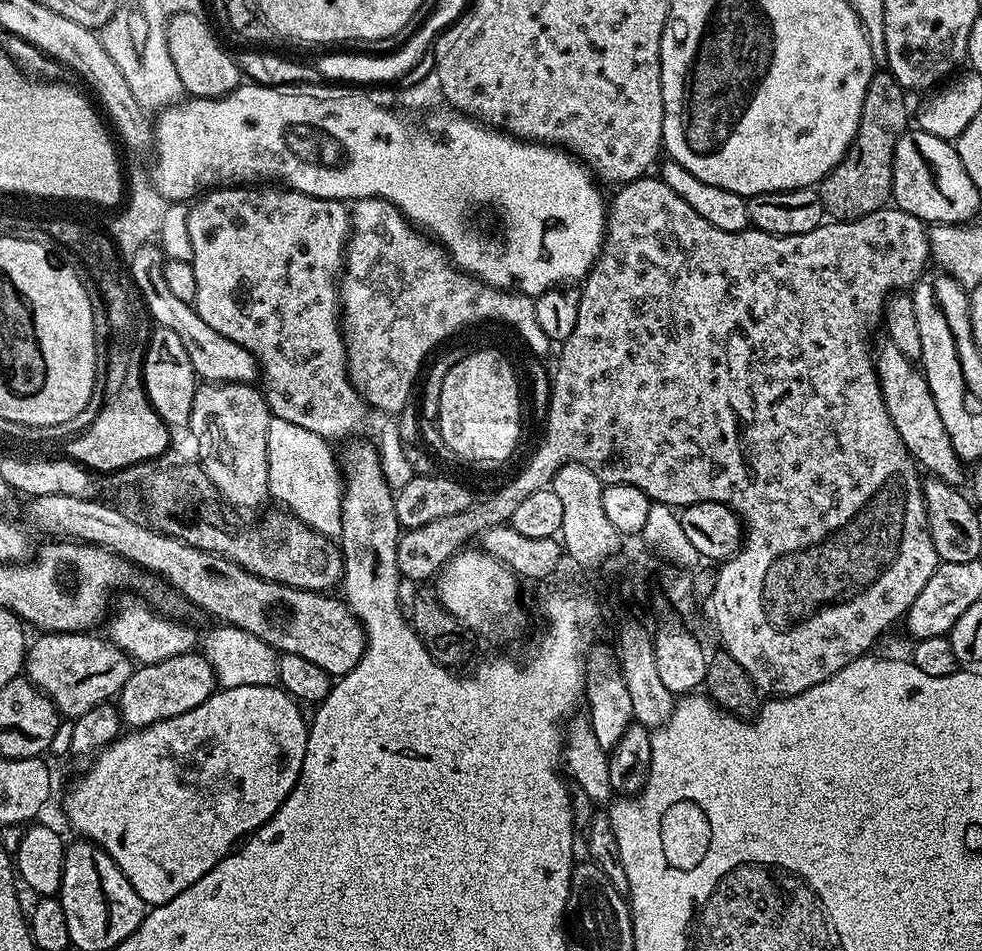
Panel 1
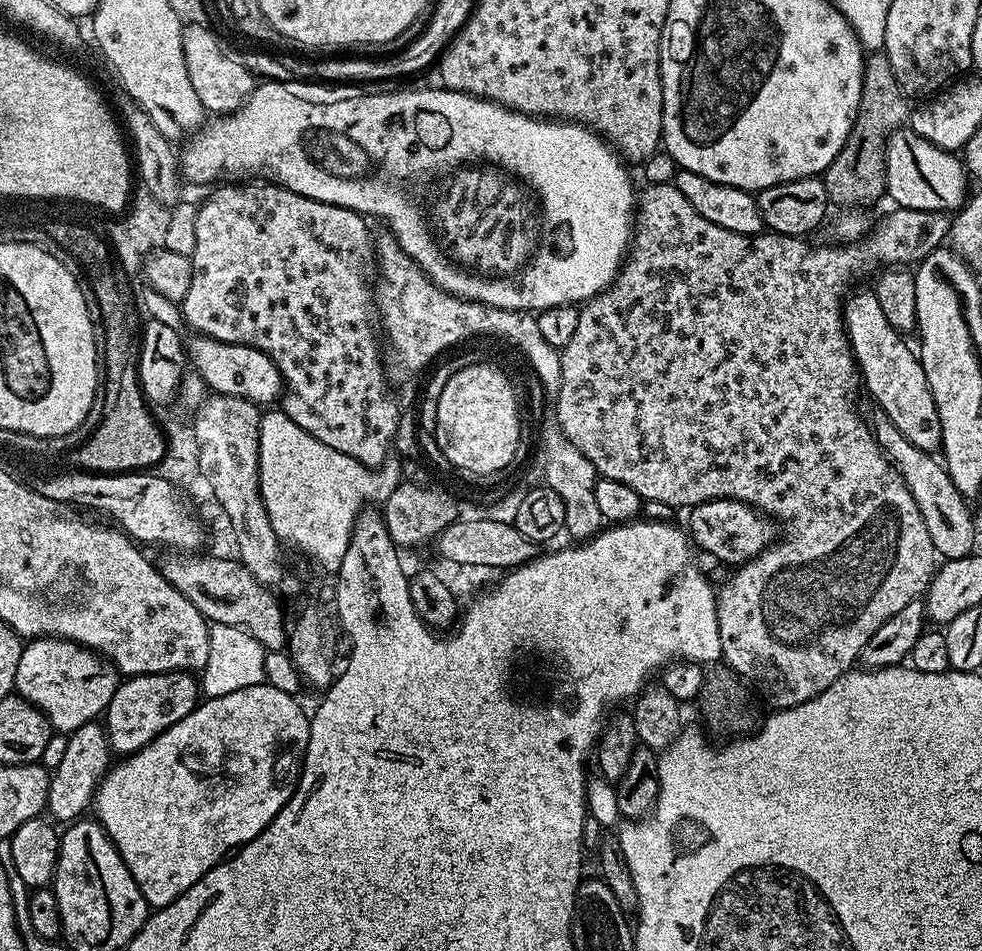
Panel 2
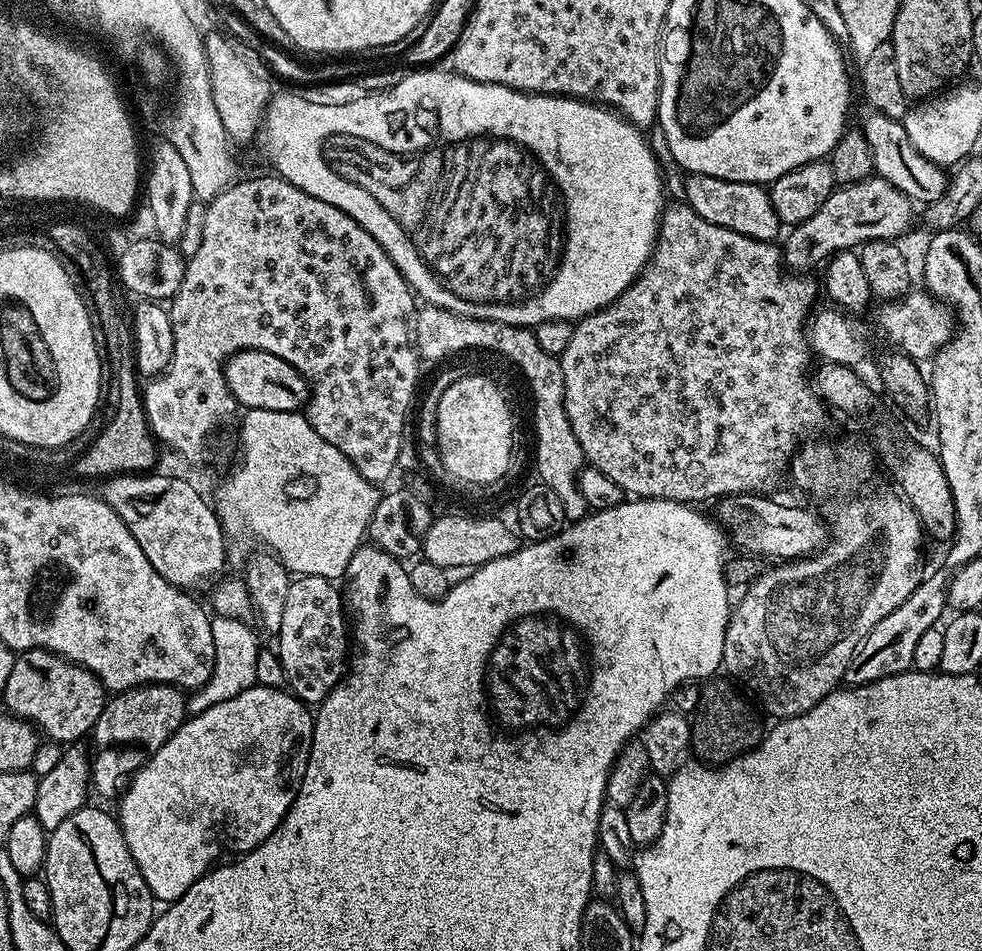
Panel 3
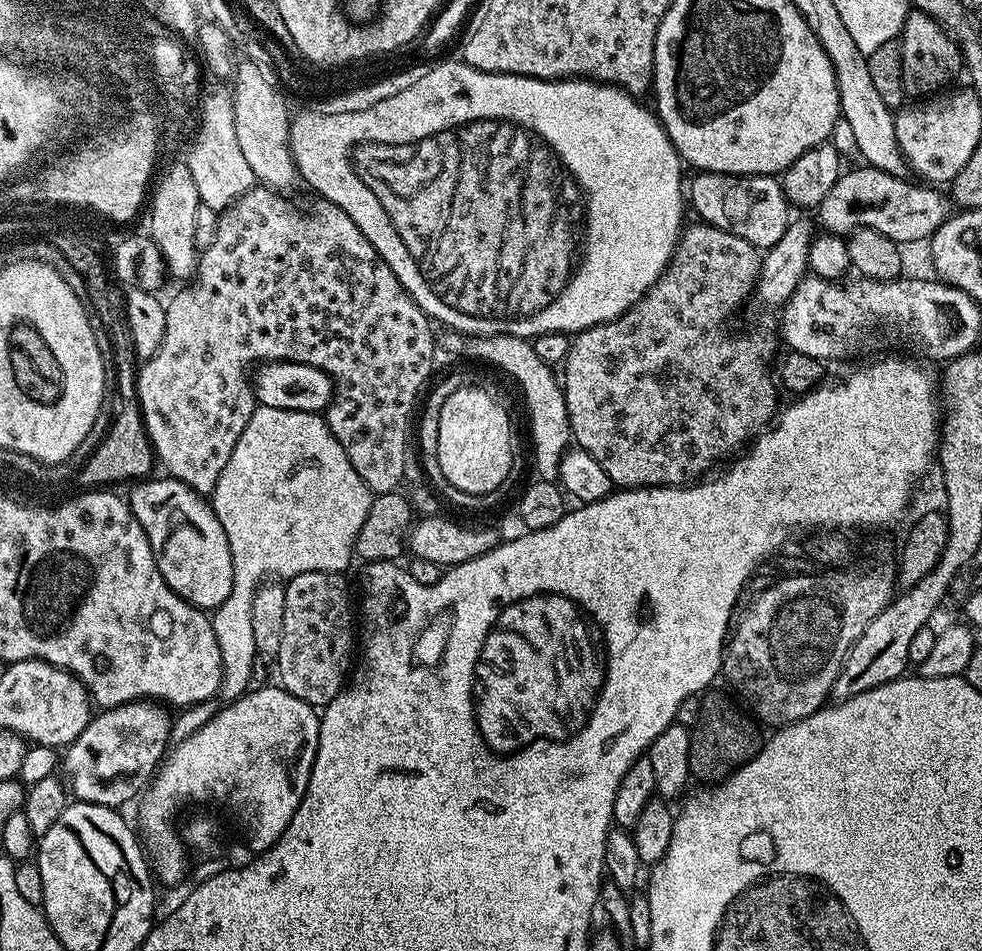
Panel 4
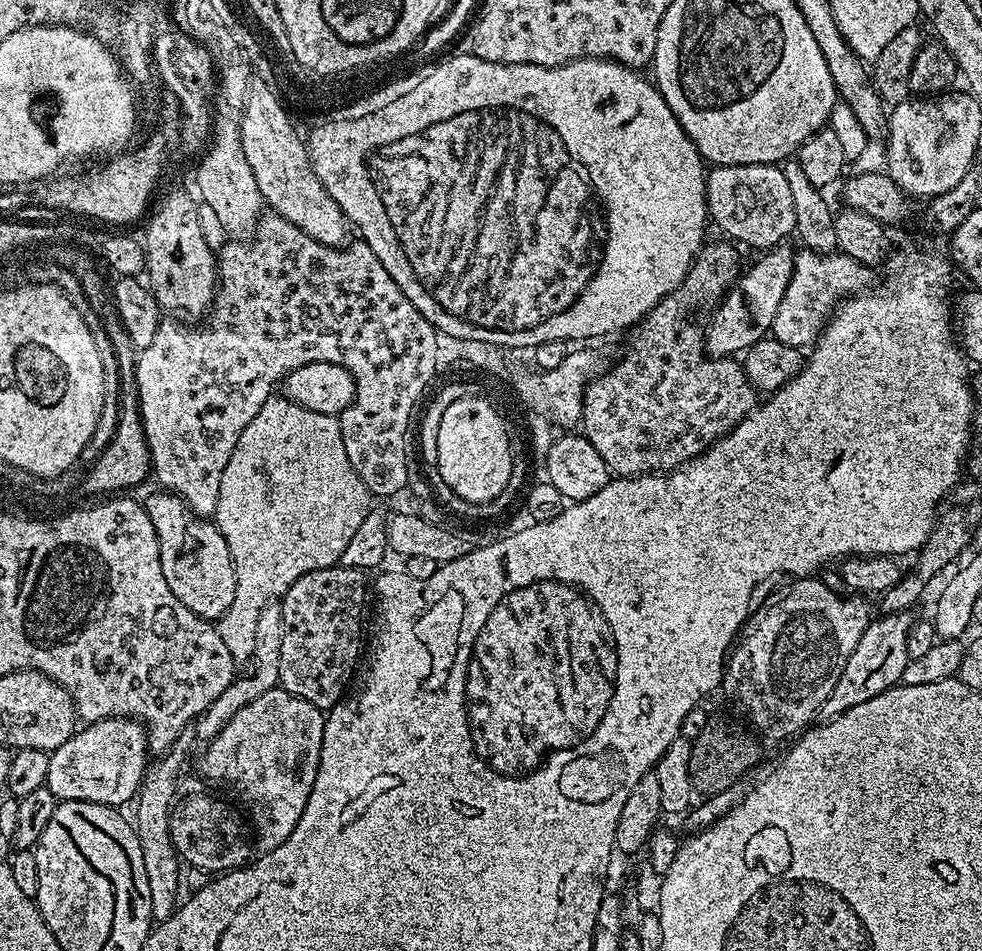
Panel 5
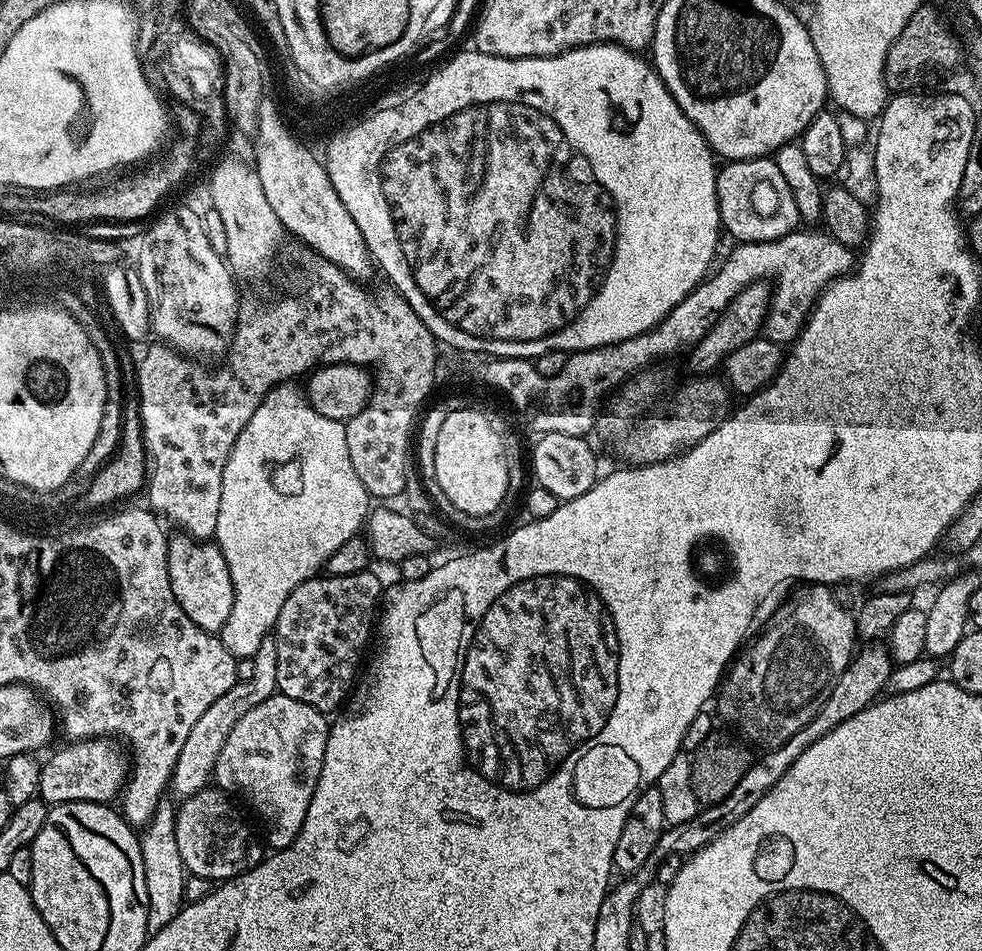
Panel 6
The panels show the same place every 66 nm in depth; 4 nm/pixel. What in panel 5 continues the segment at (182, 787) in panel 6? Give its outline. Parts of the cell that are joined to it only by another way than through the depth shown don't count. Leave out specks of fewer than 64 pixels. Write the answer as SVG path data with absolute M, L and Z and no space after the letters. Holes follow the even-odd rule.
M279 603L267 604L258 614L258 623L254 629L252 659L255 663L253 676L237 675L236 679L230 682L230 686L226 686L226 690L222 690L222 694L218 694L218 698L214 698L214 702L210 702L208 709L195 721L197 741L207 742L215 738L222 730L222 726L226 726L226 722L230 722L230 718L234 718L234 714L242 710L242 706L250 706L254 698L262 698L262 694L266 694L270 689L279 685L278 669L280 659L282 659L282 614Z

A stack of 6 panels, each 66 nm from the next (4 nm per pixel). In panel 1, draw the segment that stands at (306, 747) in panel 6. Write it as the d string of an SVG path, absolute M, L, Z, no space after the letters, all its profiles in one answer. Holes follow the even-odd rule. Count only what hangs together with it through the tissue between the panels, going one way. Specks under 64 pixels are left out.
M243 684L233 688L220 688L213 692L210 698L206 698L206 702L194 706L194 710L186 710L186 714L178 714L162 722L147 724L144 728L125 731L123 735L96 753L94 759L89 763L93 764L89 766L88 773L69 790L68 797L64 800L64 808L68 811L69 826L77 832L75 834L77 837L92 841L103 852L110 854L110 858L114 858L122 874L126 874L130 886L138 890L145 905L155 906L170 902L178 894L182 894L182 890L186 890L194 882L202 879L223 856L233 851L237 841L247 837L266 823L280 809L287 796L292 793L292 787L300 778L308 741L309 721L306 716L304 720L299 707L301 708L301 705L280 686Z

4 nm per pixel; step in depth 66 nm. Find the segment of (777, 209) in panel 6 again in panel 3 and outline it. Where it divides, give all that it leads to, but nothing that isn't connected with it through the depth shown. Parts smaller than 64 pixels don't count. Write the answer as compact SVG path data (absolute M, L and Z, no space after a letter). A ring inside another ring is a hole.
M691 173L684 184L683 199L706 222L714 222L714 226L726 226L726 230L734 230L738 234L746 234L746 238L775 241L776 235L782 231L778 214L774 214L774 206L768 197L768 188L762 184L750 182L730 182L722 178L710 178L706 174Z

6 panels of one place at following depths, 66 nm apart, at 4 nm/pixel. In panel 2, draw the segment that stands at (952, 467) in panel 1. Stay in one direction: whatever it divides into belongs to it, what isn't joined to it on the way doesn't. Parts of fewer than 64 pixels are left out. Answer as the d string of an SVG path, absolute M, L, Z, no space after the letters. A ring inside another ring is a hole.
M871 287L860 288L844 301L844 326L848 342L852 345L852 355L856 357L856 367L862 377L863 387L868 387L872 395L871 403L882 409L898 426L898 430L908 441L914 442L918 450L933 454L941 451L942 418L938 418L938 406L926 382L926 370L919 355L908 349L901 333L886 320Z

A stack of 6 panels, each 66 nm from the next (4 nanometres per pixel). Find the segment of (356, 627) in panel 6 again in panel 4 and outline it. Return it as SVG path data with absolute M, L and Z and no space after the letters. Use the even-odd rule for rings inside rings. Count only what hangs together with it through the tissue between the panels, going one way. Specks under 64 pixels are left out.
M303 572L297 576L291 577L284 584L284 593L286 594L286 614L282 618L282 646L278 650L274 661L275 667L280 667L279 683L290 694L294 694L294 698L302 698L308 704L313 706L323 706L328 704L340 691L345 687L346 681L350 676L350 669L354 664L354 656L352 660L352 639L357 639L358 632L352 629L352 592L348 589L348 584L344 581L345 577L338 572Z

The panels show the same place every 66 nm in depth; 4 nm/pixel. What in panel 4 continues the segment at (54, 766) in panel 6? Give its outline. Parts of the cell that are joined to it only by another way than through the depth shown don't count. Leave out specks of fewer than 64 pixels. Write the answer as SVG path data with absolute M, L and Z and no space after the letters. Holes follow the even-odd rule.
M131 700L97 711L78 738L62 752L62 776L76 800L123 809L145 791L170 748L173 717L163 703Z

